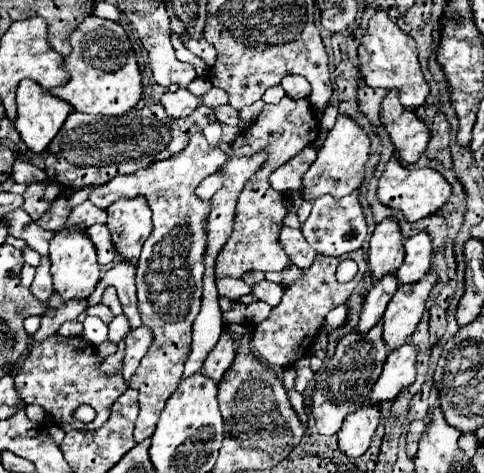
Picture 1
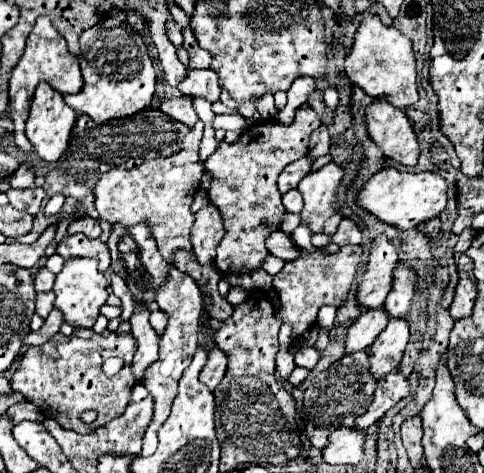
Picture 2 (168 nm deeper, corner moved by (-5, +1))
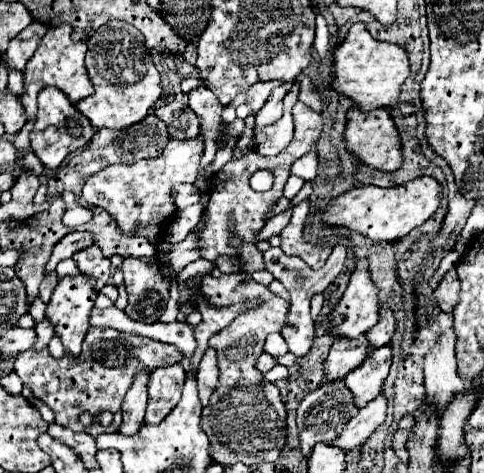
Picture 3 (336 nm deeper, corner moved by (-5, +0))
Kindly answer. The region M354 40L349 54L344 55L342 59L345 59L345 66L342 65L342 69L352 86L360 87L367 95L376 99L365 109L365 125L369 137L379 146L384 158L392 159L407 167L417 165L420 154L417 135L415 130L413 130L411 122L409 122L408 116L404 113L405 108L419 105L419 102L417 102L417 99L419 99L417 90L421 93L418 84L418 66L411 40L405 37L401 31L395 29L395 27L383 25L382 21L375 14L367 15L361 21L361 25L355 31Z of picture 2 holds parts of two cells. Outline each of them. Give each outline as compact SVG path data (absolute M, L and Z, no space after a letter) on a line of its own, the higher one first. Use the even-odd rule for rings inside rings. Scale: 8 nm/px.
M375 14L367 15L357 31L355 31L353 45L349 54L344 55L345 66L342 65L346 76L349 78L349 82L352 86L360 87L367 95L374 97L376 100L384 98L393 107L405 110L405 108L412 105L419 105L417 99L419 99L419 77L417 75L417 63L416 57L414 57L414 50L411 40L405 37L401 31L395 29L395 27L387 27L383 25L379 17Z
M384 98L365 109L369 137L379 146L384 158L407 167L417 165L420 148L417 135L404 110L390 105Z

